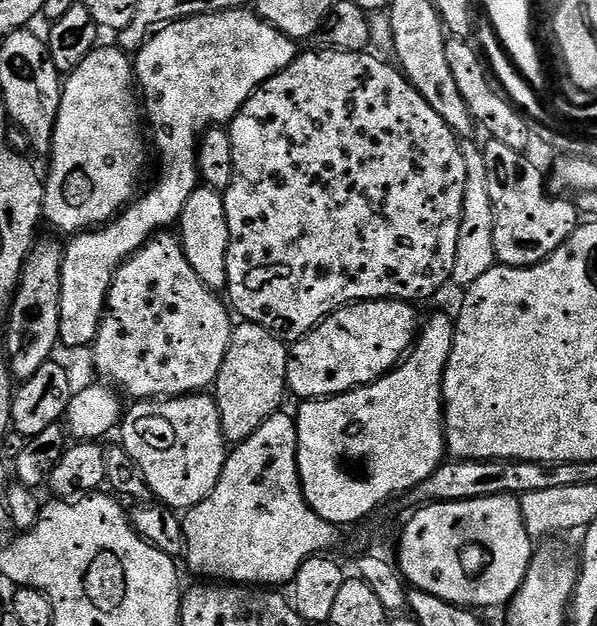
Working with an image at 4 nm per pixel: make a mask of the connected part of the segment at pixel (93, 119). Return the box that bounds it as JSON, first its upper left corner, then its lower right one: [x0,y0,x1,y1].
[41,45,145,233]

